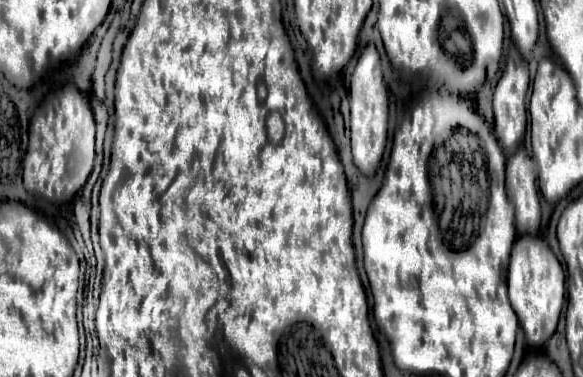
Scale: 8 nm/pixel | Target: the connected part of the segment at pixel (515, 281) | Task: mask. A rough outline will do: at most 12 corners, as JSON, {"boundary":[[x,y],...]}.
{"boundary":[[538,236],[514,242],[508,296],[530,348],[564,304],[564,272]]}

